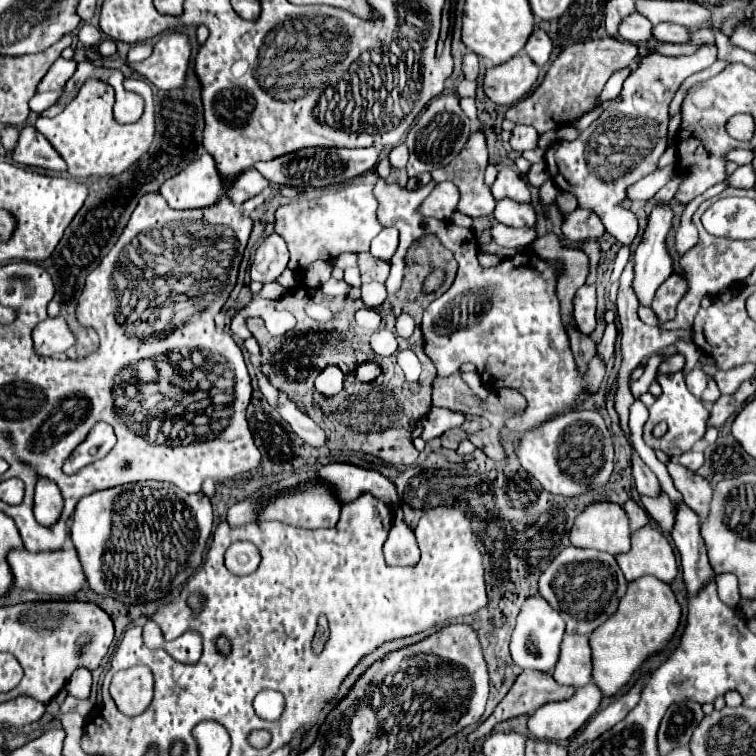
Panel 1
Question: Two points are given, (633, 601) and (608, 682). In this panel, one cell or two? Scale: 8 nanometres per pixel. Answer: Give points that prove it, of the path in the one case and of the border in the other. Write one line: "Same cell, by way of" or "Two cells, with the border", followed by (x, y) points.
Same cell, by way of (638, 644), (618, 675)

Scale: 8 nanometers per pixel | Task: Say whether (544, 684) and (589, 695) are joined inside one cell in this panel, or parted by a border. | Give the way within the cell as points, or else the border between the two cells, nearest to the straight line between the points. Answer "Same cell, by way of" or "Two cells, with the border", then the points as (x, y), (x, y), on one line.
Two cells, with the border (529, 716), (547, 703), (570, 699), (576, 693), (576, 690)

